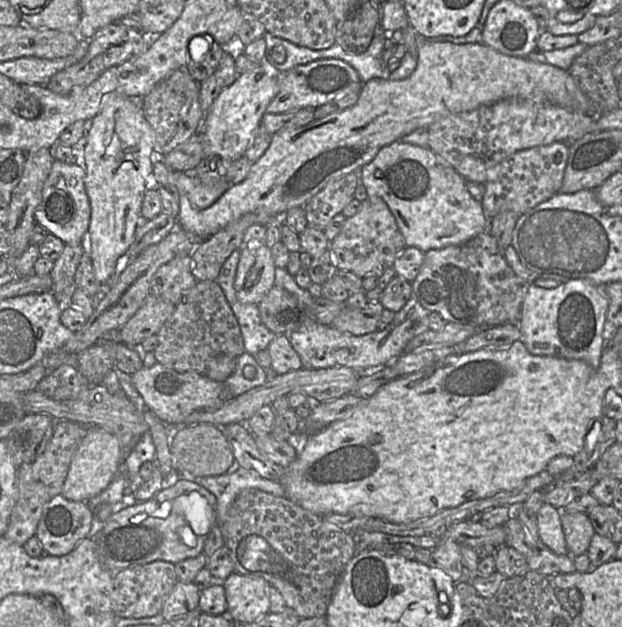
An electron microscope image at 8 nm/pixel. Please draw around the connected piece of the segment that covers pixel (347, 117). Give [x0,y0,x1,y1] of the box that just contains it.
[177,33,599,238]

